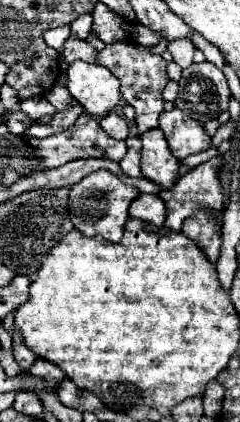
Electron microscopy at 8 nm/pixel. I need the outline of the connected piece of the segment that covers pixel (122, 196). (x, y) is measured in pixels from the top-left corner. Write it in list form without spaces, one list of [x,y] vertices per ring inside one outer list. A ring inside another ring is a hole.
[[[97,170],[85,176],[81,182],[71,186],[69,194],[69,204],[73,208],[73,224],[79,232],[85,236],[103,236],[105,240],[119,242],[123,236],[123,226],[127,222],[127,208],[133,198],[139,196],[139,190],[133,186],[123,184],[115,174],[109,170]],[[99,208],[99,212],[97,212]]]

